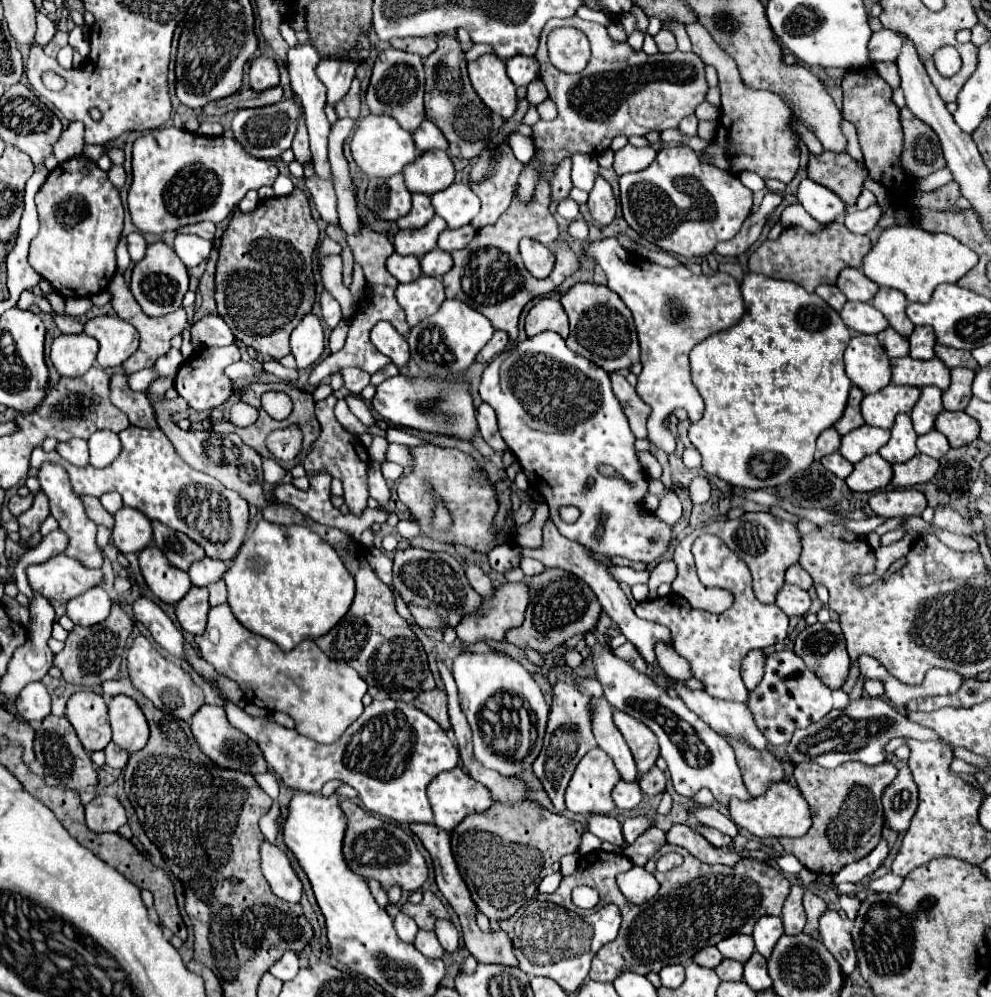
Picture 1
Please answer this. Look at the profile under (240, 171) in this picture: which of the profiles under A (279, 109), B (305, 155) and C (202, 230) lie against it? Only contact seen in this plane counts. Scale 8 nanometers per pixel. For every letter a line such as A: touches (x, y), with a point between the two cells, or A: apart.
A: touches (248, 151)
B: apart
C: touches (197, 222)

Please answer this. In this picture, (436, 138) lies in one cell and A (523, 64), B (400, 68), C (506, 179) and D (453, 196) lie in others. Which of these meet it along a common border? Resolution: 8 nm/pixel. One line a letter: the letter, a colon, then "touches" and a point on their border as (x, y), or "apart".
A: apart
B: touches (419, 126)
C: apart
D: apart

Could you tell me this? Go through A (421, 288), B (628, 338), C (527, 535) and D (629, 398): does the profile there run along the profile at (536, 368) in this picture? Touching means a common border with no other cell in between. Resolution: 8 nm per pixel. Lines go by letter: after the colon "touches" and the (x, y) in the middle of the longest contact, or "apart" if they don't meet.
A: apart
B: touches (586, 358)
C: touches (547, 509)
D: touches (621, 407)

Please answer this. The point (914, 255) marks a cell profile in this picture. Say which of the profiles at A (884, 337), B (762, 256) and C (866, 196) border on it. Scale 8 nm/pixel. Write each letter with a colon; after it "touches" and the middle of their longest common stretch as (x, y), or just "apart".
A: apart
B: touches (865, 256)
C: apart

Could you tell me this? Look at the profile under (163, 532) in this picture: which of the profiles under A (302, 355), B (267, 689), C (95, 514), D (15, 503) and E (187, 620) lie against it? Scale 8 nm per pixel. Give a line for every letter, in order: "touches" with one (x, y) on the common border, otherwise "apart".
A: apart
B: apart
C: apart
D: apart
E: apart

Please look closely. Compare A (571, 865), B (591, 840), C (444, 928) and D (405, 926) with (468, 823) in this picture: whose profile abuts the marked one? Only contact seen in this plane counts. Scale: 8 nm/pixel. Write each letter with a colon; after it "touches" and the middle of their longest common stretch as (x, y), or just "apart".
A: touches (563, 856)
B: touches (579, 840)
C: apart
D: apart

